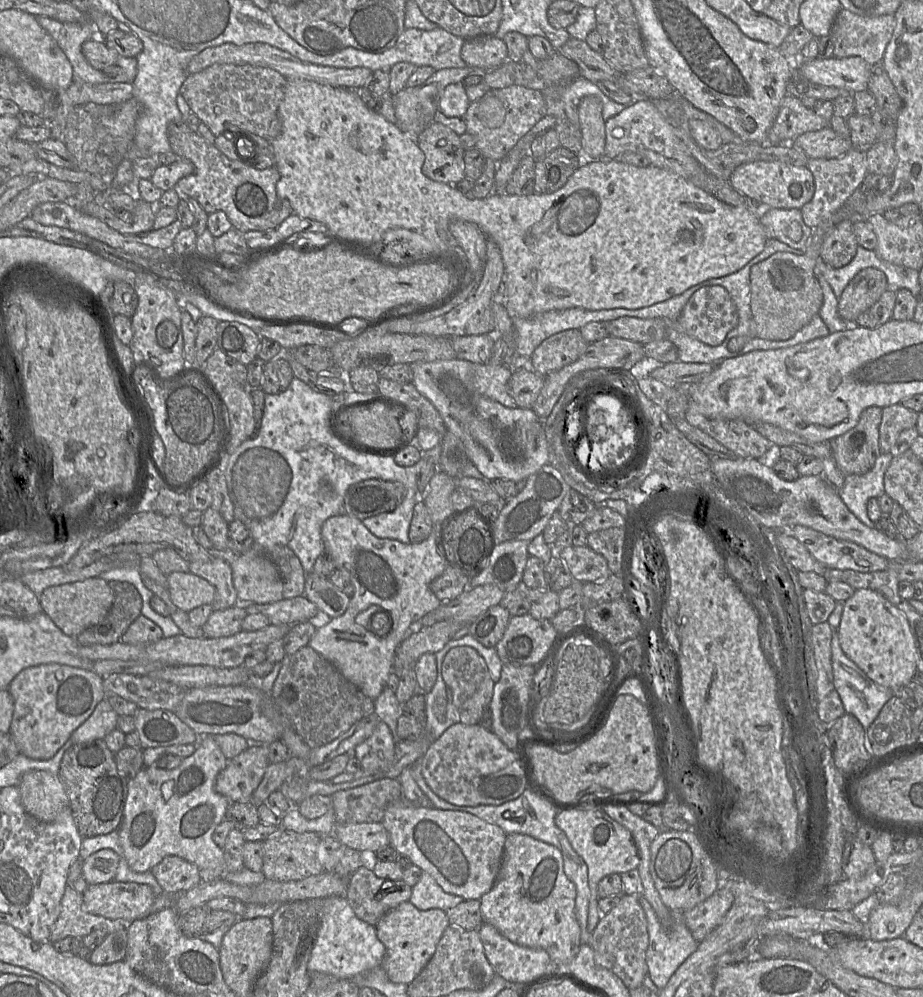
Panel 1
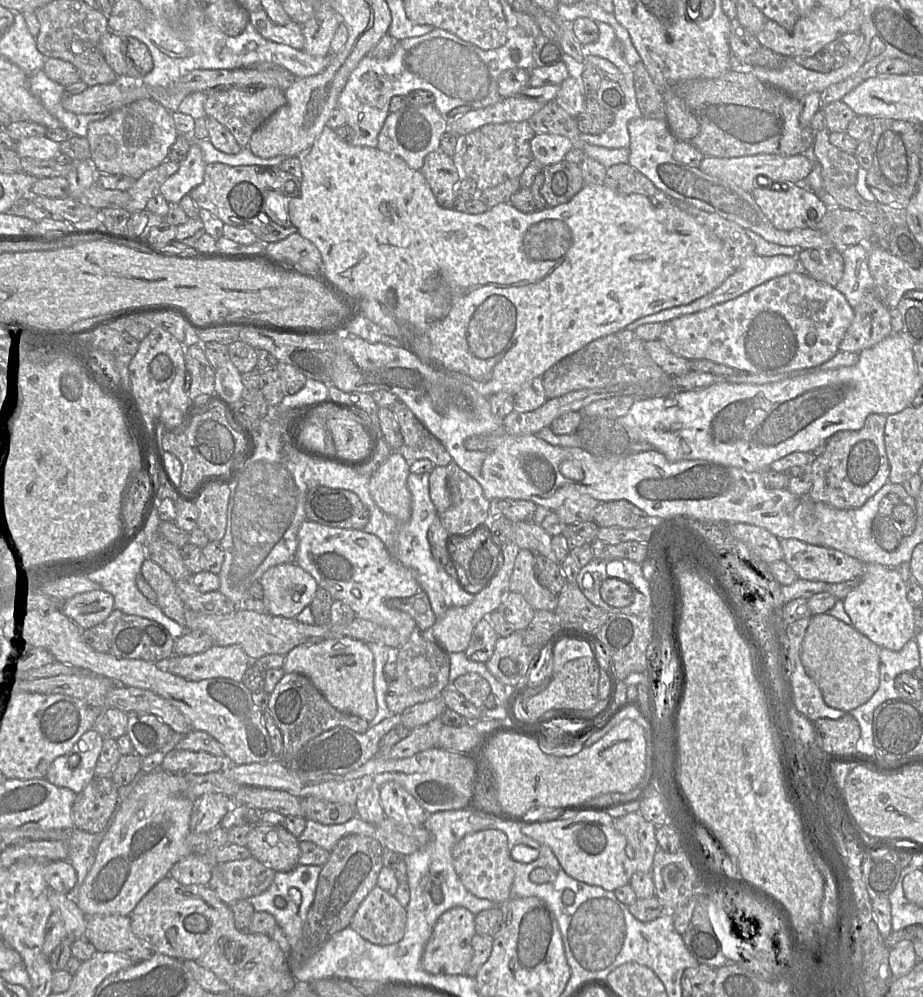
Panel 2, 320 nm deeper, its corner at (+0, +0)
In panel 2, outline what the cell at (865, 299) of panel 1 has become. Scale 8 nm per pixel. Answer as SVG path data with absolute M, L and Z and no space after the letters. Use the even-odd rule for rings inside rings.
M870 291L854 308L853 321L839 345L839 351L859 354L891 333L890 308L874 291Z

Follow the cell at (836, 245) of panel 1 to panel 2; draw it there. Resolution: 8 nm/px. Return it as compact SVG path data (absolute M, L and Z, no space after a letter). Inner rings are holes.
M841 249L799 250L797 260L801 271L816 281L832 287L835 287L843 276L844 259Z

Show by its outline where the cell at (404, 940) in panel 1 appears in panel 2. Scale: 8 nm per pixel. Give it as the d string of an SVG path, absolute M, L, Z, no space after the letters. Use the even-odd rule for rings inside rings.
M453 907L437 920L421 959L422 968L429 974L466 974L473 958L472 938L476 934L475 915L465 907Z

